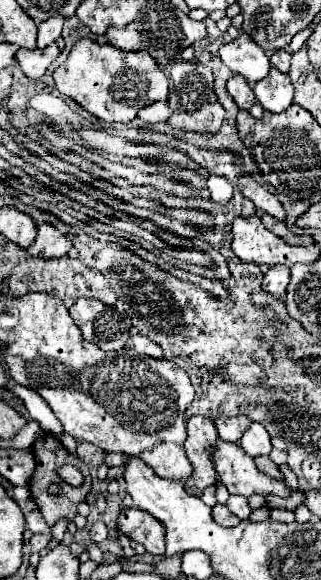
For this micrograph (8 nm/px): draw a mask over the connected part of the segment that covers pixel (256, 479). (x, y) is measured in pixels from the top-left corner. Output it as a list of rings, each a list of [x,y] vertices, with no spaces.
[[[219,439],[211,445],[209,459],[217,473],[217,481],[225,483],[229,493],[243,495],[243,497],[249,497],[253,493],[259,493],[263,497],[267,495],[287,497],[289,495],[289,487],[281,481],[275,481],[263,475],[255,467],[253,457],[243,453],[239,445]]]

